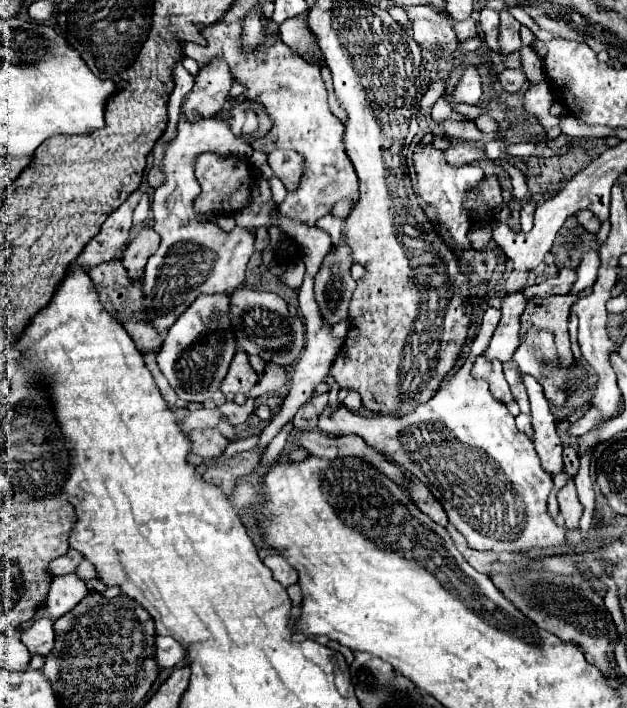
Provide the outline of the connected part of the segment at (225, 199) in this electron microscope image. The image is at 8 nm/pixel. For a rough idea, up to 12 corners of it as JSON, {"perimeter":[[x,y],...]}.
{"perimeter":[[219,153],[195,161],[197,213],[233,215],[251,203],[247,161]]}

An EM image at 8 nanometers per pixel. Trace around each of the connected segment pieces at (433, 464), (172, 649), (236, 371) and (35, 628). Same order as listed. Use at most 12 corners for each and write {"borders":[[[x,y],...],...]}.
{"borders":[[[473,361],[405,415],[341,405],[477,551],[563,545],[553,477]],[[157,637],[155,657],[167,669],[187,657],[173,637]],[[239,349],[221,391],[247,395],[257,373]],[[39,617],[19,639],[29,653],[49,655],[53,621]]]}

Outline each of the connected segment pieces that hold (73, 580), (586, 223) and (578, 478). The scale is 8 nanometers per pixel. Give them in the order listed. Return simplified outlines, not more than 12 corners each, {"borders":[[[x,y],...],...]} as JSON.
{"borders":[[[75,575],[53,577],[45,607],[53,619],[89,593]],[[591,211],[575,213],[579,225],[589,233],[599,231],[597,221]],[[595,447],[579,455],[575,475],[581,503],[595,503],[595,489],[589,477],[589,461]]]}

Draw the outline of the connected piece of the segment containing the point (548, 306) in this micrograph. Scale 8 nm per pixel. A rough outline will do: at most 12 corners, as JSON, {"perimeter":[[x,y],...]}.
{"perimeter":[[592,293],[529,299],[519,339],[529,329],[555,335],[559,367],[573,365],[569,307]]}

